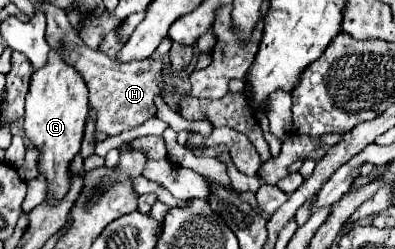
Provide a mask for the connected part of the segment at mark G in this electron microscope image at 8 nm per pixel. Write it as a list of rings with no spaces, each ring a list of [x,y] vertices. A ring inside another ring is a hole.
[[[59,51],[49,53],[49,61],[43,69],[35,71],[31,77],[31,87],[27,93],[25,103],[25,115],[23,115],[23,131],[25,137],[33,143],[35,149],[39,149],[41,157],[37,161],[39,175],[45,177],[47,183],[47,203],[57,205],[69,191],[71,185],[71,171],[69,165],[73,157],[81,149],[81,139],[87,123],[87,85],[77,69],[59,57]]]

